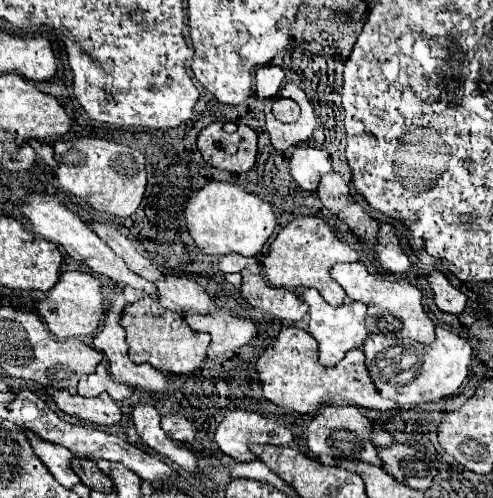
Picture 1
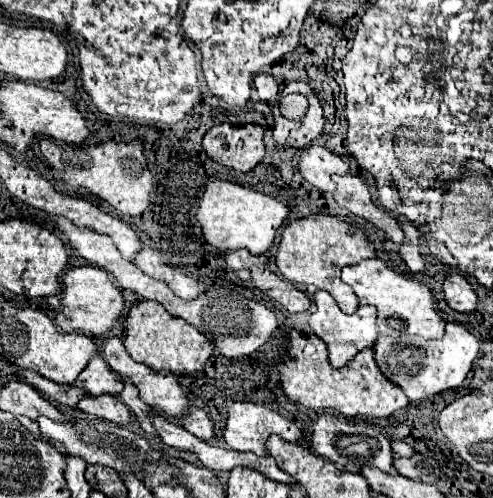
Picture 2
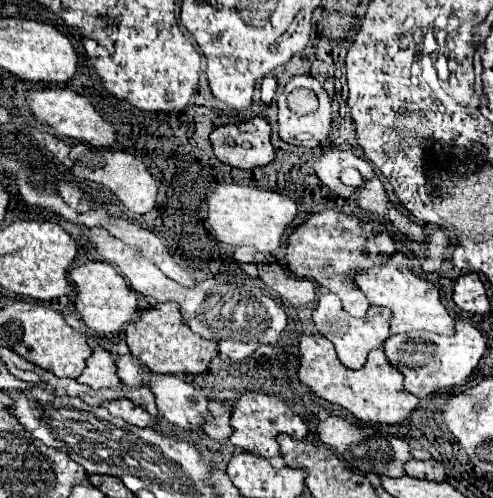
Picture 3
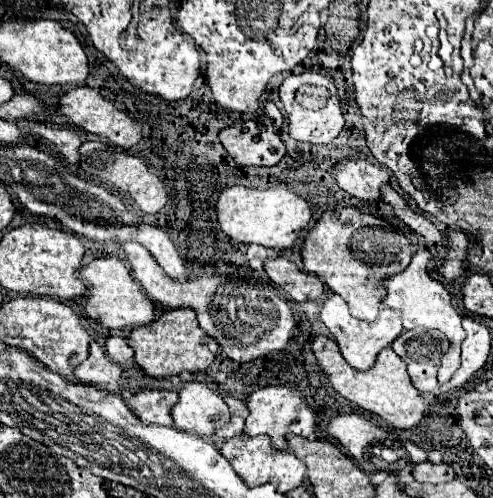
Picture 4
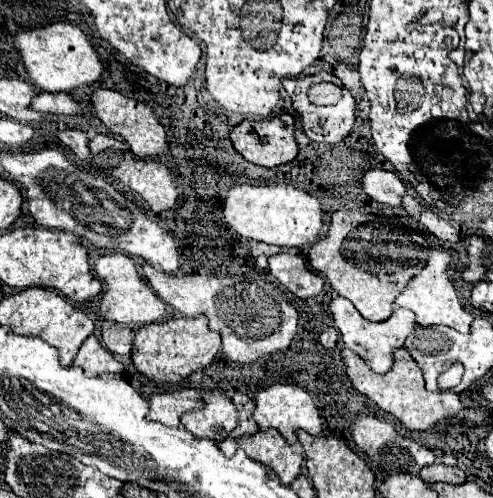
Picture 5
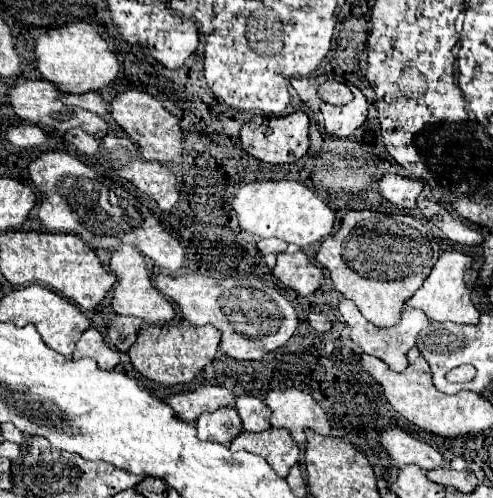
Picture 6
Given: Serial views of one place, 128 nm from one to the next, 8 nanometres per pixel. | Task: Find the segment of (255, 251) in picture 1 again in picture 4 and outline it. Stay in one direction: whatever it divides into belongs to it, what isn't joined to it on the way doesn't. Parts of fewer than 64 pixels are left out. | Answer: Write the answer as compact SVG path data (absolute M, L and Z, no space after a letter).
M232 186L220 194L216 210L218 210L220 228L224 234L244 244L262 244L276 250L292 248L300 232L312 220L310 204L298 194L290 192L288 188L258 190L258 188L246 188L246 186Z

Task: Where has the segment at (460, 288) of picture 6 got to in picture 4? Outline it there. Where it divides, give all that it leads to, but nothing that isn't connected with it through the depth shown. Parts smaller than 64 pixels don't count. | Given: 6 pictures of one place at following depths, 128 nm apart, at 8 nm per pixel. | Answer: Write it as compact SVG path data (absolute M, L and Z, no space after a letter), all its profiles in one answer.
M418 250L412 258L412 264L398 276L392 276L386 280L386 298L384 298L384 304L388 308L398 308L402 310L402 326L406 330L412 330L412 328L428 328L428 330L440 330L448 336L448 340L452 344L460 342L466 338L466 332L462 328L462 314L454 308L452 304L452 294L444 288L442 282L434 280L430 276L430 266L432 266L434 258L428 250Z

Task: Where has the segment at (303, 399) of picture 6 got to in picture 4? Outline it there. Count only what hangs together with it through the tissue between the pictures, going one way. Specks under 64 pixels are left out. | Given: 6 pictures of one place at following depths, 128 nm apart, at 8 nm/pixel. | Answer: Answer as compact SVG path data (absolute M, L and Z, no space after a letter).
M266 386L250 394L246 402L250 414L244 424L244 434L248 436L258 436L258 434L268 434L272 438L272 444L280 450L288 450L288 440L286 434L300 434L306 438L314 436L316 422L314 422L314 412L308 408L308 404L302 400L302 396L288 388L288 386Z

